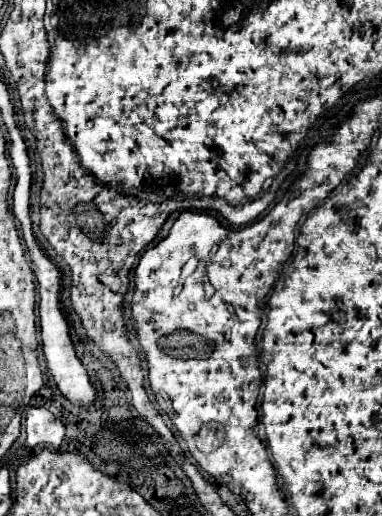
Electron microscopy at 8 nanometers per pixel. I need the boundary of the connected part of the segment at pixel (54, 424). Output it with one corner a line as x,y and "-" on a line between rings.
29,408
25,416
25,432
29,448
35,448
39,444
59,448
65,438
65,426
45,408

